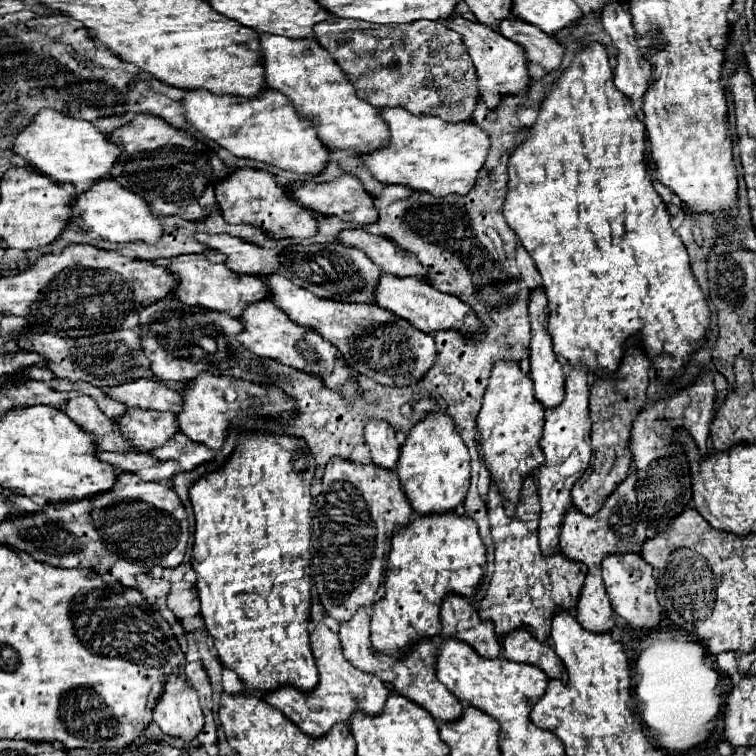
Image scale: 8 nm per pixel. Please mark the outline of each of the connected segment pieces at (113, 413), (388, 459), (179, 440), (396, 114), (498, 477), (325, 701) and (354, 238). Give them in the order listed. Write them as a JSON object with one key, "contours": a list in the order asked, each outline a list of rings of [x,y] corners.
{"contours":[[[[76,382],[76,388],[78,388],[80,392],[84,392],[84,394],[88,394],[88,396],[92,396],[92,400],[98,404],[98,408],[100,408],[108,418],[118,418],[118,416],[122,416],[122,414],[126,412],[126,406],[120,404],[120,402],[114,402],[112,398],[108,398],[102,388],[96,388],[96,386],[88,384],[88,382]]],[[[368,420],[364,428],[366,444],[372,452],[372,462],[382,468],[394,468],[398,460],[398,448],[396,432],[386,424],[386,420]]],[[[180,432],[174,434],[162,448],[156,448],[152,450],[152,454],[158,458],[158,460],[178,460],[180,462],[180,468],[182,470],[192,470],[196,468],[198,464],[202,462],[210,462],[214,458],[214,450],[206,448],[204,444],[198,444],[186,436],[182,436]]],[[[380,108],[380,116],[390,130],[388,144],[358,156],[376,180],[402,184],[412,190],[426,190],[434,196],[446,196],[452,192],[466,194],[474,186],[490,146],[489,135],[474,122],[452,124],[428,114],[414,116],[402,108]]],[[[498,360],[498,364],[494,364],[490,372],[486,396],[478,414],[478,430],[482,434],[480,440],[484,462],[488,464],[490,474],[498,484],[508,516],[514,516],[522,480],[528,474],[534,474],[536,468],[544,462],[544,454],[538,444],[542,428],[544,406],[534,398],[532,378],[526,372],[522,372],[518,364],[506,364],[506,360]]],[[[316,622],[312,630],[312,652],[318,666],[320,680],[314,690],[302,692],[294,686],[278,686],[276,690],[264,692],[262,698],[284,712],[302,732],[308,736],[322,736],[326,734],[336,722],[350,722],[350,714],[356,710],[364,710],[366,714],[380,714],[382,706],[388,696],[388,688],[384,682],[380,682],[374,674],[366,674],[358,668],[354,668],[344,656],[340,648],[338,636],[324,624]]],[[[342,230],[336,240],[340,244],[366,252],[366,256],[370,256],[370,260],[378,264],[378,268],[382,268],[384,274],[420,276],[420,278],[426,276],[426,270],[416,260],[416,256],[402,250],[386,236],[374,236],[364,230]]]]}

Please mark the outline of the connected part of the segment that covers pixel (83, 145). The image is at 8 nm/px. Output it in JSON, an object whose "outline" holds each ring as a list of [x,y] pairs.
{"outline":[[[44,108],[42,112],[38,112],[38,118],[34,118],[26,128],[22,128],[20,134],[14,136],[10,150],[26,158],[30,166],[50,176],[52,180],[74,184],[78,194],[90,188],[92,182],[108,178],[112,164],[122,152],[116,144],[108,140],[106,134],[96,130],[90,122],[70,118],[52,108]]]}

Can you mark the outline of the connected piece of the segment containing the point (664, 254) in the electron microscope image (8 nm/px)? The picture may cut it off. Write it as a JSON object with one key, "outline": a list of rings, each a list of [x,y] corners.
{"outline":[[[588,42],[586,48],[578,50],[578,54],[574,54],[572,64],[554,82],[554,88],[548,92],[548,96],[540,104],[536,124],[526,130],[524,140],[510,154],[510,162],[508,162],[508,192],[506,192],[506,200],[504,200],[504,216],[506,216],[506,222],[510,224],[510,228],[518,234],[522,246],[528,250],[528,254],[536,262],[538,272],[542,274],[542,284],[544,284],[544,292],[548,296],[548,308],[550,308],[548,332],[554,340],[554,352],[572,364],[586,364],[598,376],[608,376],[618,370],[618,364],[624,354],[624,342],[630,336],[638,334],[640,344],[644,344],[648,358],[654,362],[654,366],[658,370],[658,376],[670,378],[670,376],[678,374],[682,370],[682,366],[686,364],[688,356],[704,344],[706,332],[710,328],[708,304],[706,304],[704,292],[700,290],[700,286],[690,270],[688,252],[686,252],[680,236],[676,236],[676,232],[672,230],[666,204],[662,202],[662,198],[658,196],[658,192],[654,190],[654,186],[650,182],[646,160],[644,160],[644,148],[646,148],[644,140],[646,140],[644,124],[636,118],[636,112],[634,112],[630,100],[626,100],[626,96],[622,96],[614,88],[614,74],[610,68],[606,48],[598,42]]]}

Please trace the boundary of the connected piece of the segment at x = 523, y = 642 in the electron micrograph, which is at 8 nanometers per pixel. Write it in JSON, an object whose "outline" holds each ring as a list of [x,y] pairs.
{"outline":[[[516,628],[502,638],[502,652],[504,652],[504,658],[508,660],[526,662],[542,668],[548,674],[548,678],[568,680],[566,668],[562,660],[558,660],[558,654],[554,652],[554,648],[548,642],[536,640],[524,628]]]}

